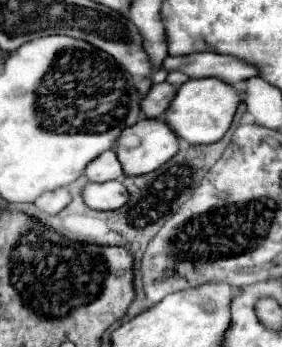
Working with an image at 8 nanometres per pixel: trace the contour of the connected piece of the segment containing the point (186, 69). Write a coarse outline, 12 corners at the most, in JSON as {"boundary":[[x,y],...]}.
{"boundary":[[215,52],[167,56],[167,72],[239,84],[257,70]]}

